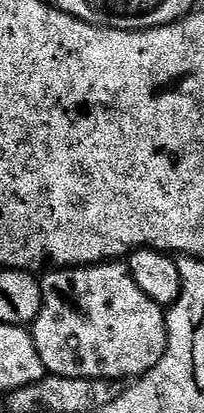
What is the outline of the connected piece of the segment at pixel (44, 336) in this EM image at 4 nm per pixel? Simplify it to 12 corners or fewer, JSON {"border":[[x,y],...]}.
{"border":[[130,266],[41,279],[50,374],[127,381],[167,352]]}

